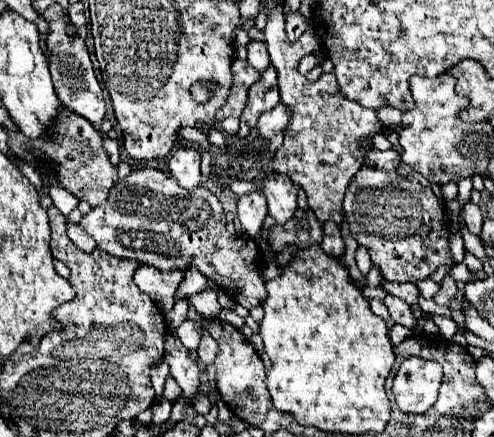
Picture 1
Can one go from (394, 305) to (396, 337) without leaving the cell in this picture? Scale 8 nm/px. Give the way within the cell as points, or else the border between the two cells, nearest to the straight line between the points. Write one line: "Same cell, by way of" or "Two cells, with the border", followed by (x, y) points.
Two cells, with the border (394, 324), (404, 325), (405, 327), (412, 329), (415, 333)

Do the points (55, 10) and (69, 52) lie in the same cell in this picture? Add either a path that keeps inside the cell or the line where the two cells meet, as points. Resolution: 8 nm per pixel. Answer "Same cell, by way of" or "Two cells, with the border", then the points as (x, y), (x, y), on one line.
Same cell, by way of (64, 38)

